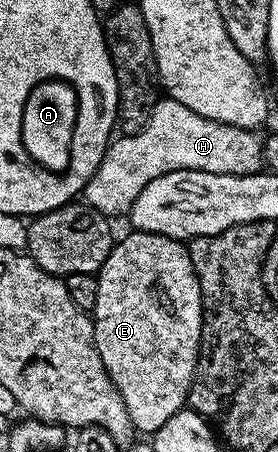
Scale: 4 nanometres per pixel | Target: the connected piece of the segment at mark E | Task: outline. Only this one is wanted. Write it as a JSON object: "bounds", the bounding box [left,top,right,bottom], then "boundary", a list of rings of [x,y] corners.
{"bounds":[92,230,202,434],"boundary":[[[130,230],[127,233],[123,240],[121,237],[115,243],[114,249],[110,251],[108,258],[104,262],[104,266],[96,274],[98,277],[98,293],[96,294],[96,306],[92,313],[94,345],[104,362],[104,366],[108,370],[108,374],[112,378],[112,382],[116,386],[116,390],[124,398],[124,406],[128,406],[128,414],[132,418],[135,429],[139,433],[148,432],[148,434],[155,434],[174,414],[185,409],[188,404],[190,383],[193,382],[198,371],[200,349],[202,347],[202,290],[196,270],[192,266],[190,249],[183,241],[173,240],[167,236],[152,234],[151,232],[135,232]]]}

